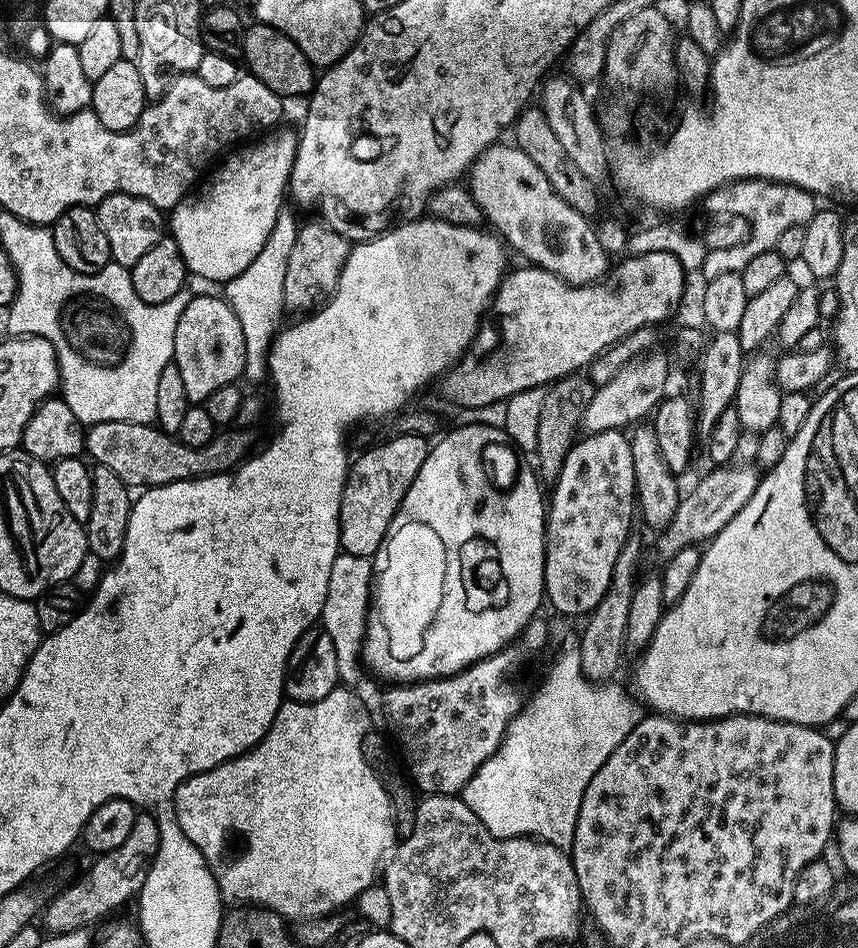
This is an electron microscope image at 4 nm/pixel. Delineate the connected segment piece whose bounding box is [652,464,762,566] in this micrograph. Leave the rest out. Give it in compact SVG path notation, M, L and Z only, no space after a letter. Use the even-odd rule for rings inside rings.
M750 464L716 466L711 470L713 472L706 473L689 493L687 491L681 497L670 526L661 529L657 535L659 537L652 548L657 565L663 566L684 548L714 539L728 525L730 518L734 518L734 514L738 514L738 510L750 502L762 479L761 473Z

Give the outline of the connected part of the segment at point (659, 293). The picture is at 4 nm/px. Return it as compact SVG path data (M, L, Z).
M648 253L638 254L637 256L628 254L625 255L624 258L625 260L622 261L617 268L615 265L615 267L611 269L610 274L605 275L599 282L579 286L566 283L562 278L558 278L553 272L548 272L544 268L523 266L524 268L516 268L513 272L511 269L511 271L505 275L504 279L500 281L500 286L497 288L490 305L490 319L487 322L481 323L480 331L477 332L476 339L472 341L471 349L465 352L464 357L456 364L452 365L439 381L438 387L440 387L441 394L444 395L450 403L457 404L460 408L484 408L487 404L496 403L499 405L501 402L509 400L512 395L518 394L519 391L530 390L532 387L545 387L551 384L553 380L560 380L564 376L570 376L587 369L594 357L598 354L602 354L606 349L610 346L614 346L620 340L625 340L634 330L660 326L660 323L675 310L676 303L679 302L680 295L684 292L684 276L686 276L686 269L672 253Z

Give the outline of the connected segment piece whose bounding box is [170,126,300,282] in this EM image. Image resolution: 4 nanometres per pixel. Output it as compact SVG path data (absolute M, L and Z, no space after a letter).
M284 127L225 155L203 181L200 196L189 194L171 209L170 235L178 242L184 265L193 277L219 282L233 280L266 246L266 238L270 238L270 230L274 230L274 222L285 207L288 180L300 145L297 129Z

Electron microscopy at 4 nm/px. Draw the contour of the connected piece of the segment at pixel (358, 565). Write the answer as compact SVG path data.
M341 552L336 556L334 565L330 568L329 581L326 582L326 602L322 627L330 639L334 641L334 654L338 654L338 674L341 681L348 686L356 686L360 675L366 672L362 663L364 638L370 631L370 605L374 587L374 564L371 557L350 555Z

